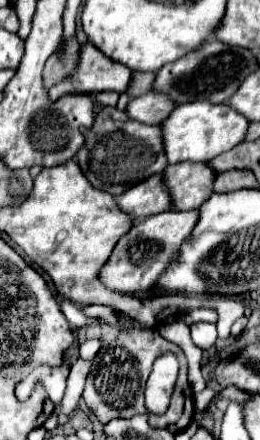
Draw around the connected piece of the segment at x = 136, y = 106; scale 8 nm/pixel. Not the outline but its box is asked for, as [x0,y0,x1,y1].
[125,90,175,124]

